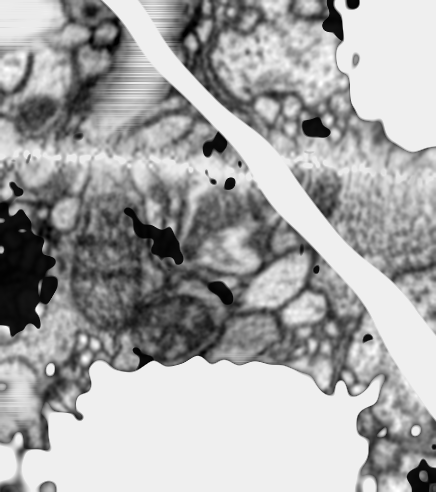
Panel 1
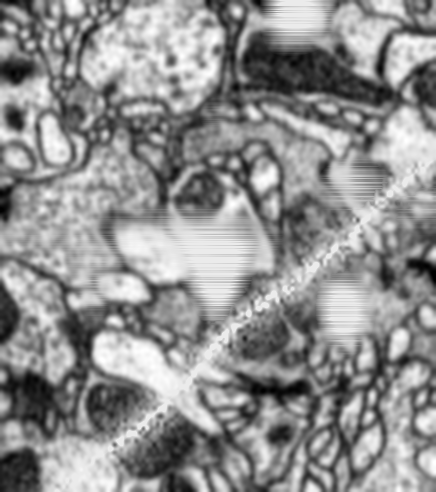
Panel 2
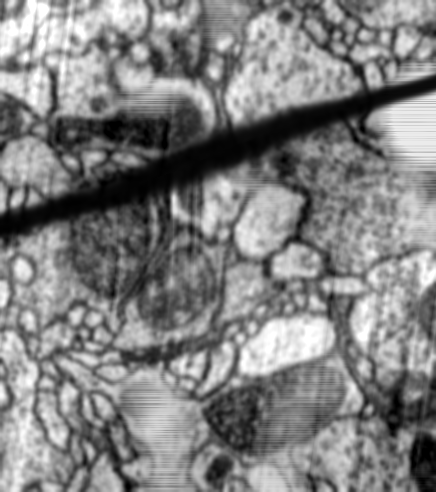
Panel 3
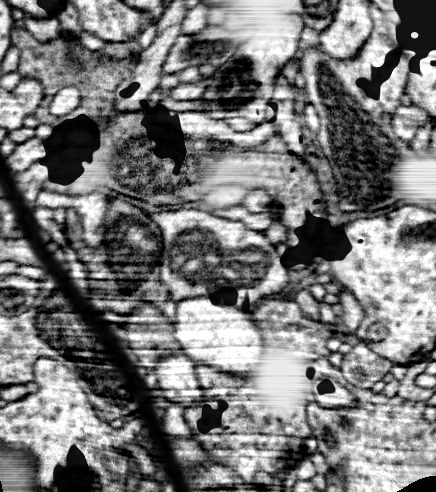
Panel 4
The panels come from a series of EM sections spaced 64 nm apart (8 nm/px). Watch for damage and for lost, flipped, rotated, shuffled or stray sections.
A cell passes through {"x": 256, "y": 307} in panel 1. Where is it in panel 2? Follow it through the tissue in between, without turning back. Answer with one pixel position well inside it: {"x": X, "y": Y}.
{"x": 149, "y": 251}

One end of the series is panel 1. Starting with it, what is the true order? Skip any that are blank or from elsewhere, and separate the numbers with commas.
1, 3, 2, 4

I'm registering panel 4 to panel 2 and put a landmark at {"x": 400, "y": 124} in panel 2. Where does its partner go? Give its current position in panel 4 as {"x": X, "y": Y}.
{"x": 290, "y": 33}

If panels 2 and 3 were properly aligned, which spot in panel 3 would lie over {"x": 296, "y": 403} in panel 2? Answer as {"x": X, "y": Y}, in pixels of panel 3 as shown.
{"x": 128, "y": 369}

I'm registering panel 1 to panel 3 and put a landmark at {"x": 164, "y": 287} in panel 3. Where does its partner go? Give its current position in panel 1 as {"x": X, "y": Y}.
{"x": 155, "y": 325}

